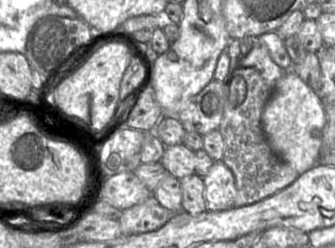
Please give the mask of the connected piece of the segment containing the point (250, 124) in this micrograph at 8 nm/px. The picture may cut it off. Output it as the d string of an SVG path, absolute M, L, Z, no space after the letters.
M259 37L232 38L226 51L230 65L228 75L222 81L224 110L219 126L224 138L222 161L235 177L236 198L233 207L243 207L274 195L292 184L300 174L273 151L262 128L264 107L286 71L272 60Z

